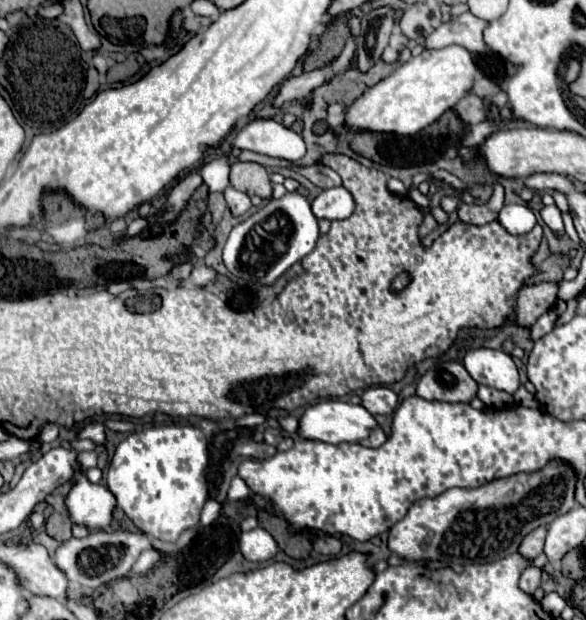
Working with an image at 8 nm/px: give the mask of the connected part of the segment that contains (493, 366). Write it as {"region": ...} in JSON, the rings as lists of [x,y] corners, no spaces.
{"region":[[[470,349],[464,355],[464,367],[480,385],[488,385],[506,393],[514,393],[520,385],[518,369],[512,357],[498,349]]]}

